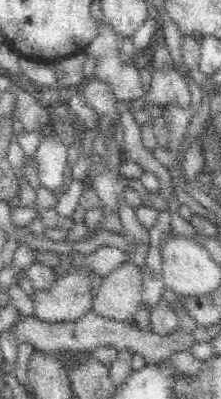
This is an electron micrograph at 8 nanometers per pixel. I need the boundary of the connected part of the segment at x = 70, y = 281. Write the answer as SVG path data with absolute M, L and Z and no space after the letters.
M79 265L73 268L71 273L58 276L47 290L34 290L33 293L28 294L34 318L51 324L77 322L79 318L92 311L93 280L99 277L103 276L99 276L91 265Z

